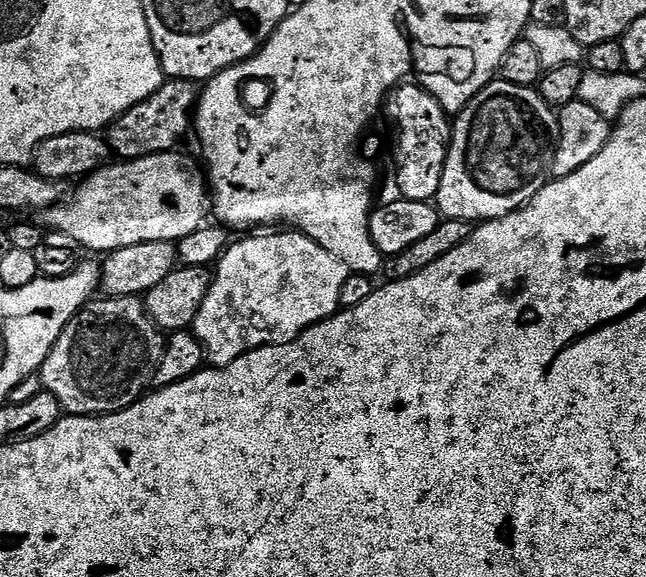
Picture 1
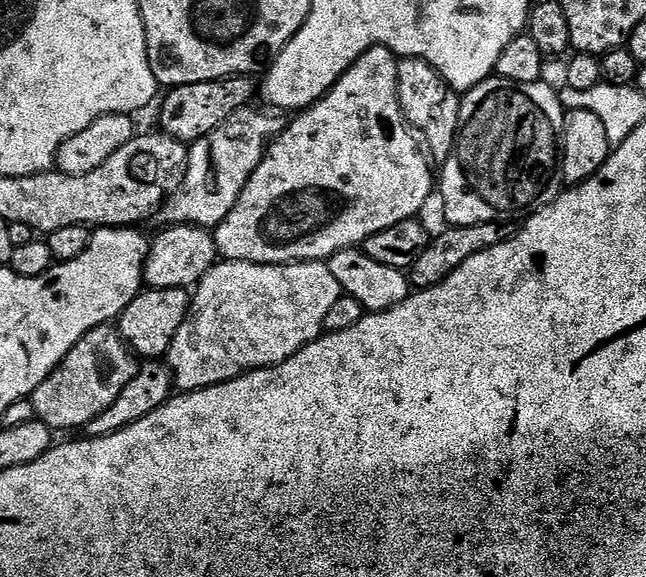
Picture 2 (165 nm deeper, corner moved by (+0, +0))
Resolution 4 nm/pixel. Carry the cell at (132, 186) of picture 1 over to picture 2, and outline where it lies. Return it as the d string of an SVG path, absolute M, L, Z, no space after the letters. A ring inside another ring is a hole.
M253 107L240 108L226 123L190 146L188 163L181 182L169 193L160 208L164 224L192 224L215 228L237 204L241 190L263 160L266 145L282 128L272 116Z

